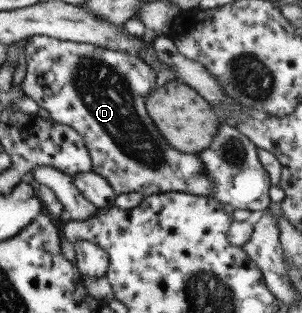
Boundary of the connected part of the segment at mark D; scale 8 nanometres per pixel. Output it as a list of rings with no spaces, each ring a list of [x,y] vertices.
[[[32,35],[29,40],[25,49],[27,73],[21,84],[23,93],[44,108],[54,122],[66,124],[80,133],[92,158],[93,173],[104,177],[116,194],[142,192],[143,196],[149,196],[177,191],[214,198],[212,189],[215,184],[207,175],[200,156],[170,146],[147,113],[146,97],[156,89],[157,74],[143,59],[120,51],[106,51],[91,44],[64,42],[42,35]]]

